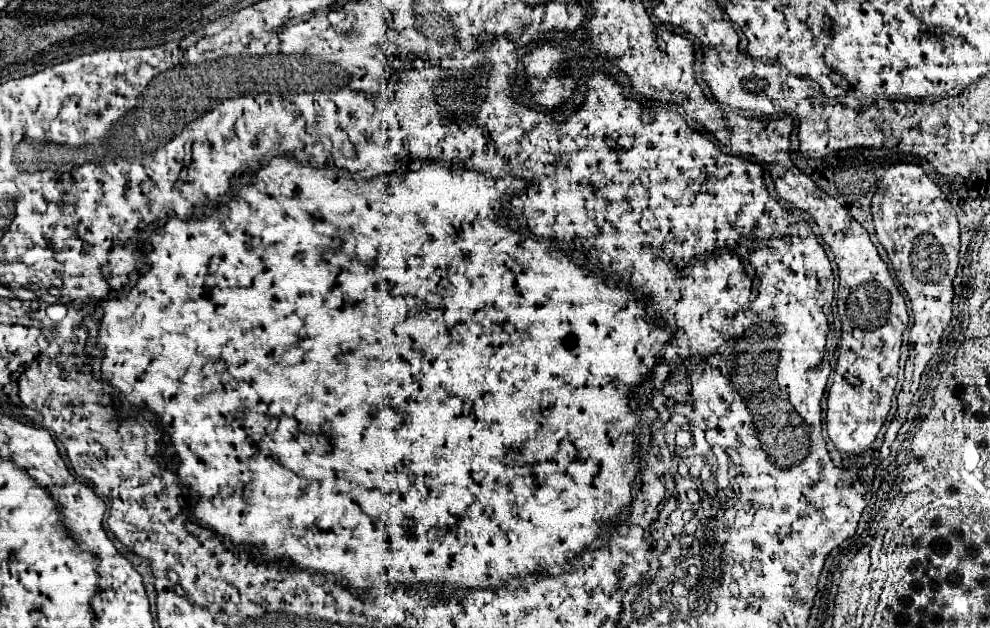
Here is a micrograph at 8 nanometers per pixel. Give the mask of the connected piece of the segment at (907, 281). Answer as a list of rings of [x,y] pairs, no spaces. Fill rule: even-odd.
[[[892,164],[880,184],[884,186],[878,188],[872,198],[876,236],[888,252],[898,282],[908,294],[904,296],[908,310],[908,328],[902,334],[896,388],[892,394],[892,401],[894,398],[903,397],[906,415],[918,390],[921,374],[934,350],[938,348],[942,330],[952,318],[952,280],[958,268],[960,230],[952,204],[918,164]]]

